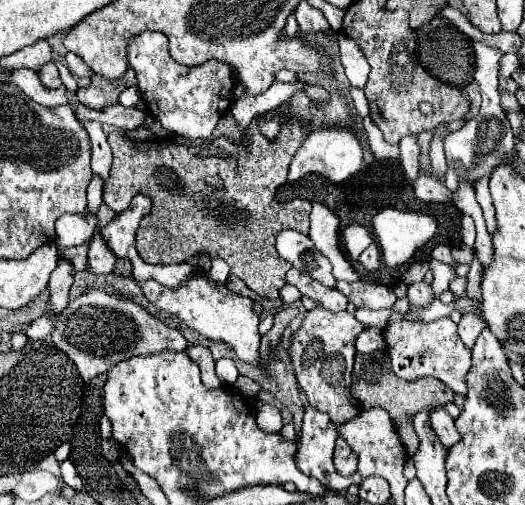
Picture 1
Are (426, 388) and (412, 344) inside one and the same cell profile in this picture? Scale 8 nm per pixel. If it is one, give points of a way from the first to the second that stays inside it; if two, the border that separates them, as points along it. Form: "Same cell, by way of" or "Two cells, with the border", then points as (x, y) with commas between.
Two cells, with the border (385, 349), (388, 352), (392, 371), (400, 379), (412, 382), (427, 376), (433, 377), (447, 385), (455, 394)

